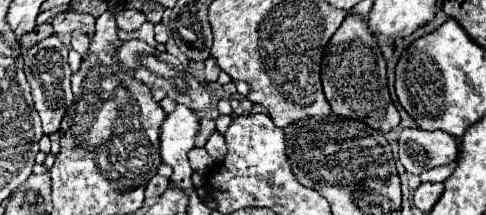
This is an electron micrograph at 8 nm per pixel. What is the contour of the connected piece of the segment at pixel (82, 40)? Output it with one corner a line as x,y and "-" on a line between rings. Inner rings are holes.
74,32
74,34
72,34
72,50
76,50
78,54
86,56
88,44
90,44
88,34
84,34
84,32

